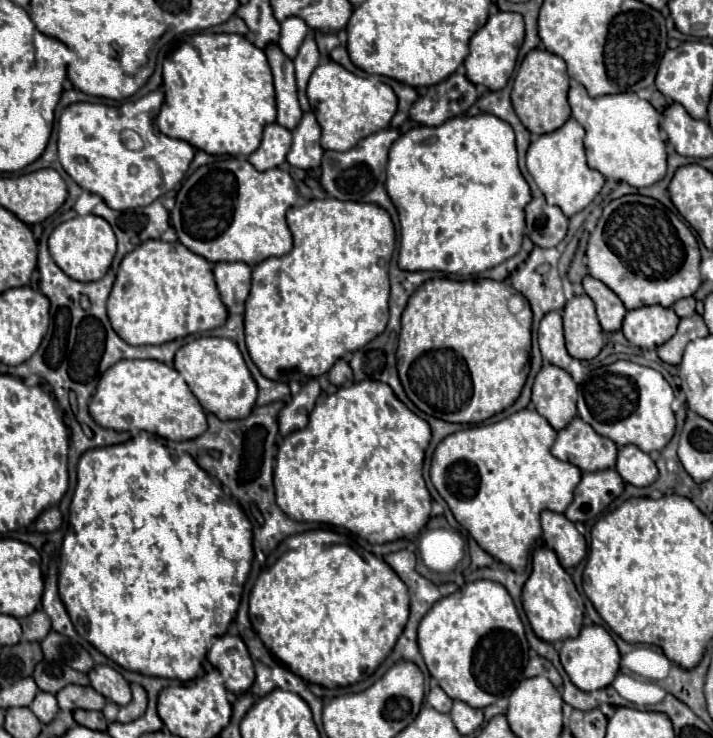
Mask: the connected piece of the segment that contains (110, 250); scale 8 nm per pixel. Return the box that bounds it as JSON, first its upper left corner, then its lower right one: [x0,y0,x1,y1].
[49,215,117,281]

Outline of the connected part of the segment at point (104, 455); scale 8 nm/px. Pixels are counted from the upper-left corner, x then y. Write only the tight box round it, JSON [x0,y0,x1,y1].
[59,437,253,681]

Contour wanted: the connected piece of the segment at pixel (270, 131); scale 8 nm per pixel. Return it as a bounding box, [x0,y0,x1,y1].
[249,123,291,171]

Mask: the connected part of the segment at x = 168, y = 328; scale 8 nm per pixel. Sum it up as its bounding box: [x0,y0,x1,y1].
[107,239,227,345]

